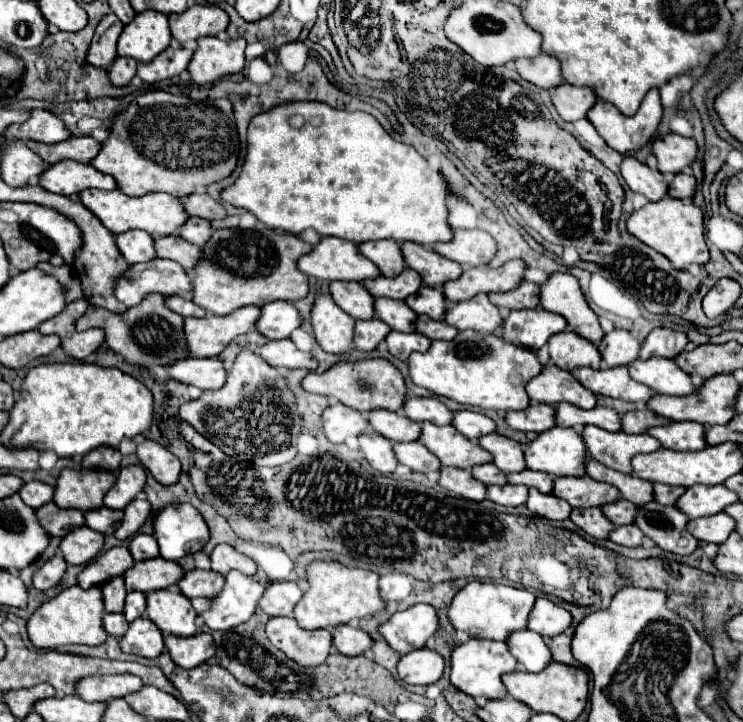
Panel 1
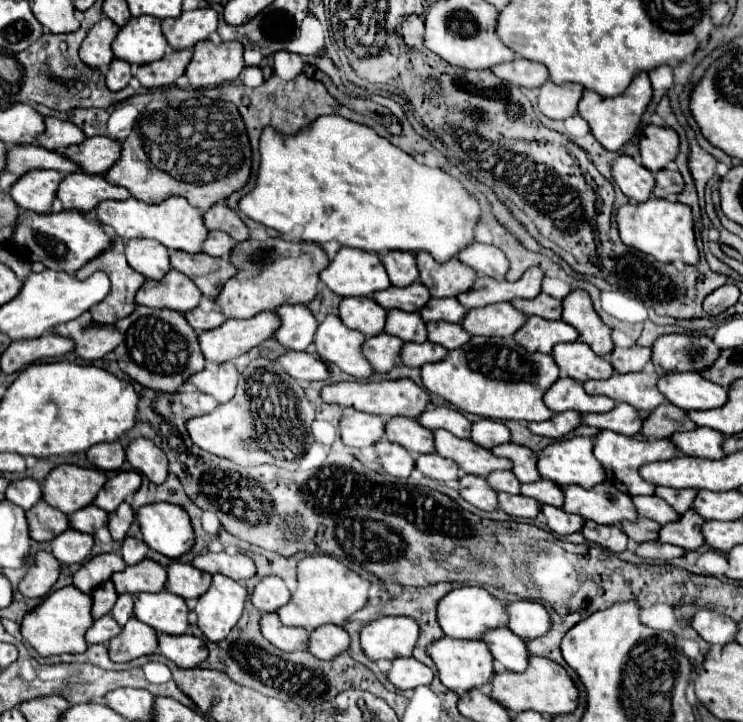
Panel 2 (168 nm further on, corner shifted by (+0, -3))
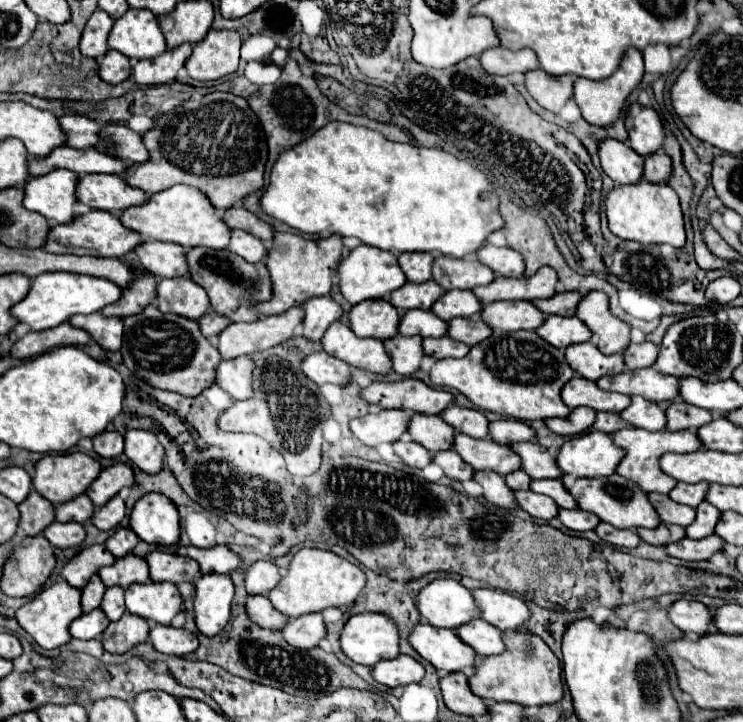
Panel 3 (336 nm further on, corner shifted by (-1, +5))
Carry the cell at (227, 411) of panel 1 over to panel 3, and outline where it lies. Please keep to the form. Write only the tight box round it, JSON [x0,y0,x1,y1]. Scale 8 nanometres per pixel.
[218,356,328,476]

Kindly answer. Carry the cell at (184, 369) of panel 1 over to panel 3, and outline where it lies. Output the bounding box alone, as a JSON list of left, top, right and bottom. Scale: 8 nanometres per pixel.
[216,356,254,400]

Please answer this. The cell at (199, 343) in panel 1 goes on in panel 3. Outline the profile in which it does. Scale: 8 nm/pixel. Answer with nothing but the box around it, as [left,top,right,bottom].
[218,306,304,360]

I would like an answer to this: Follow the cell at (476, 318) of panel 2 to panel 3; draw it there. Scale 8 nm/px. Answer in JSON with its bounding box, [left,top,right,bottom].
[480,300,544,332]

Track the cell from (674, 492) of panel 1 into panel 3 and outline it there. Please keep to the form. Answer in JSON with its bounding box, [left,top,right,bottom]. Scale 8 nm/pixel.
[668,482,708,508]

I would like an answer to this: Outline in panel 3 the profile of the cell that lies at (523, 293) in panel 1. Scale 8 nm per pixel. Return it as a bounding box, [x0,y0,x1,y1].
[534,292,580,316]

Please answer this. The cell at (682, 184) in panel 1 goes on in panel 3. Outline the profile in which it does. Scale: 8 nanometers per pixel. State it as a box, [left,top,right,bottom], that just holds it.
[644,152,672,184]

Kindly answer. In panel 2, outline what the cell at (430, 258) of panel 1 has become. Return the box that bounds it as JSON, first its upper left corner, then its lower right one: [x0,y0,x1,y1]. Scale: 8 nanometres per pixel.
[415,252,477,298]

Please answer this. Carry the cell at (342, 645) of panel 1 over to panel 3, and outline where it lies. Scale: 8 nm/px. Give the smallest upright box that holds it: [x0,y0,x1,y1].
[280,614,326,648]

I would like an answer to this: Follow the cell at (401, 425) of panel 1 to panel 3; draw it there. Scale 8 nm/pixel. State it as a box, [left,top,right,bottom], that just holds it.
[408,414,456,454]

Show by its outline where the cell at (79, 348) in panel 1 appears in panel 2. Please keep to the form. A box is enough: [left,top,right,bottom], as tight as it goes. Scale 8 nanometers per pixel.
[53,312,121,360]

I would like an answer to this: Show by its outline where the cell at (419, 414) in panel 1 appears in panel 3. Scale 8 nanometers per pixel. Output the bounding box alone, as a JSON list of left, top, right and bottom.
[442,404,490,438]

